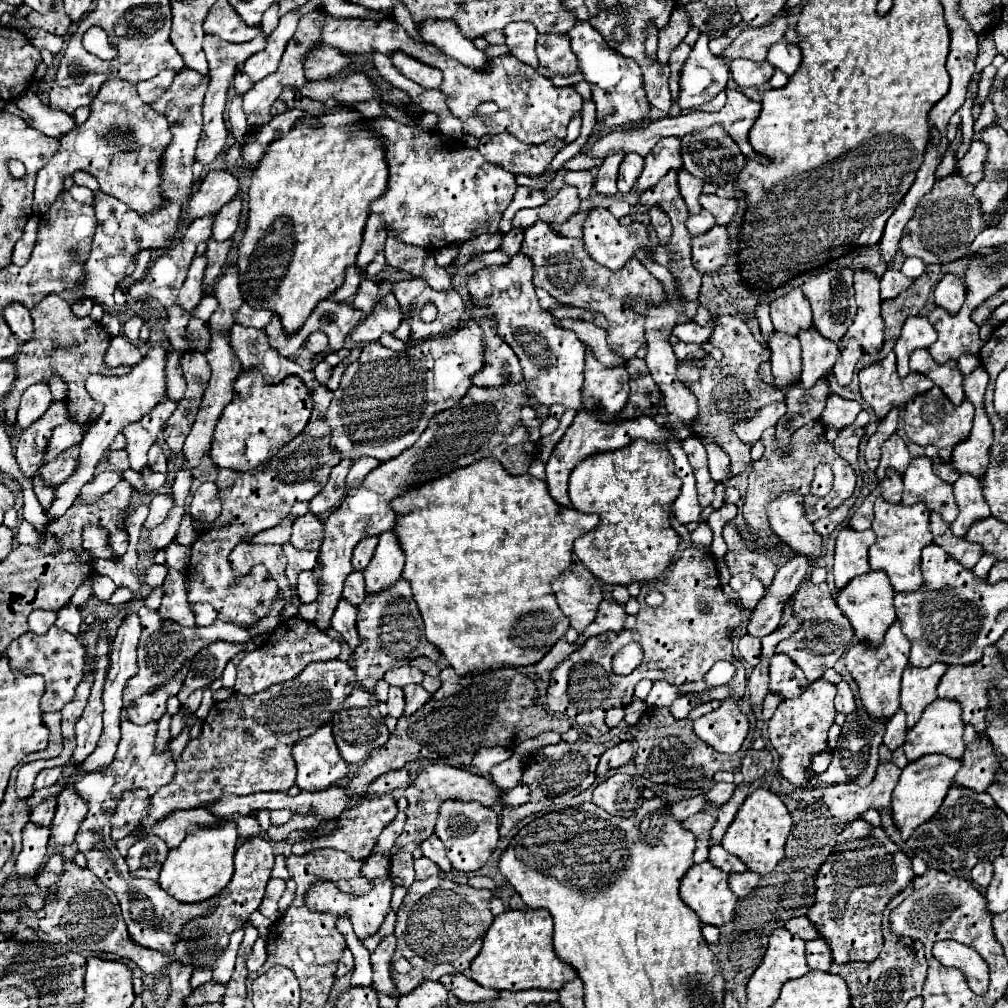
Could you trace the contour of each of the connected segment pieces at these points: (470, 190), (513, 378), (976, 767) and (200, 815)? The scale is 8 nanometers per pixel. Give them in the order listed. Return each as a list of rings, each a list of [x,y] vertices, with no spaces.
[[[370,118],[374,122],[376,136],[386,138],[388,160],[388,192],[370,204],[370,210],[380,214],[388,230],[394,232],[406,244],[418,244],[428,250],[438,250],[456,242],[472,240],[484,232],[498,232],[504,210],[514,198],[518,188],[516,176],[482,158],[476,148],[446,150],[434,158],[428,158],[428,150],[422,144],[434,144],[434,136],[402,126],[386,136],[386,118]]]
[[[472,304],[470,318],[480,324],[484,340],[484,368],[472,376],[472,384],[480,388],[494,388],[522,382],[524,376],[520,360],[512,352],[512,348],[498,336],[492,312],[480,310],[476,304]]]
[[[968,724],[964,728],[966,752],[962,756],[960,772],[954,776],[952,786],[964,786],[974,792],[984,792],[998,772],[1002,772],[1002,762],[996,756],[990,740],[984,734],[974,732]]]
[[[194,808],[194,810],[176,810],[170,816],[166,816],[164,820],[160,820],[158,824],[154,824],[152,828],[140,828],[140,838],[144,836],[160,836],[168,848],[178,848],[180,842],[184,840],[184,830],[190,824],[200,824],[200,826],[208,826],[208,824],[216,824],[220,822],[220,818],[212,816],[206,808]]]

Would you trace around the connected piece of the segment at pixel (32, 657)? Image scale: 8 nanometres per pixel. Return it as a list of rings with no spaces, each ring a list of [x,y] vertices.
[[[52,626],[44,636],[38,636],[34,632],[28,632],[14,640],[4,656],[10,660],[10,668],[26,675],[40,674],[46,678],[46,694],[42,696],[42,712],[60,712],[64,704],[68,704],[74,698],[74,690],[78,682],[84,676],[84,664],[86,664],[86,652],[82,650],[76,636],[60,630],[58,626]]]

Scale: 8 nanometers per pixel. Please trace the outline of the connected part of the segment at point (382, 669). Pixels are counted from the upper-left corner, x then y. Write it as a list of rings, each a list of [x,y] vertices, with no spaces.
[[[402,578],[388,590],[366,596],[358,606],[358,632],[360,632],[360,648],[354,652],[354,666],[358,674],[360,686],[374,690],[376,682],[384,678],[384,674],[396,666],[408,664],[412,658],[426,656],[430,660],[440,660],[440,652],[432,646],[424,636],[422,616],[412,598],[408,582]]]

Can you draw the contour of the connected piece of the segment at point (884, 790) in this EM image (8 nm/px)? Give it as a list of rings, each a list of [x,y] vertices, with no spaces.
[[[878,766],[876,778],[866,788],[860,788],[856,784],[834,784],[824,788],[826,792],[826,804],[830,804],[830,810],[850,812],[852,816],[860,818],[868,808],[888,808],[890,810],[890,798],[892,790],[900,778],[900,772],[890,772],[890,768]]]

